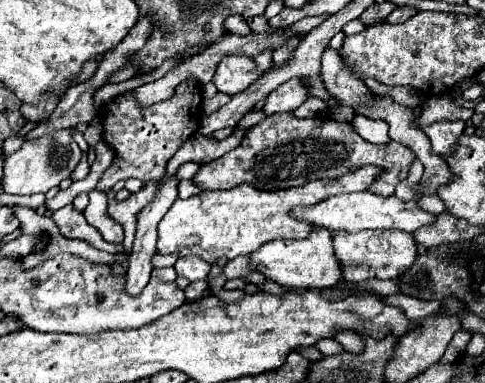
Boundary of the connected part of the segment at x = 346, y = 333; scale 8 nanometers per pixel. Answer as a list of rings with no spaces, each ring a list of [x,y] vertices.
[[[338,330],[334,333],[334,339],[348,352],[358,354],[364,349],[361,337],[352,330]]]

